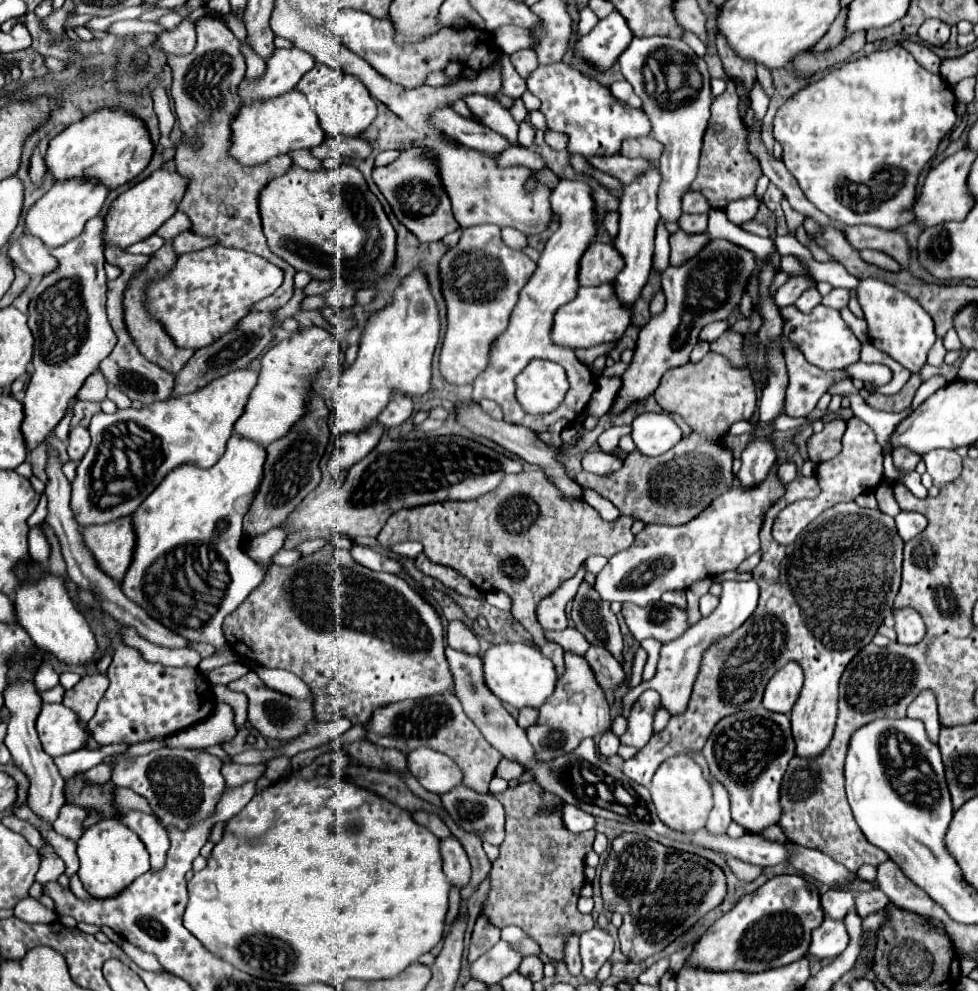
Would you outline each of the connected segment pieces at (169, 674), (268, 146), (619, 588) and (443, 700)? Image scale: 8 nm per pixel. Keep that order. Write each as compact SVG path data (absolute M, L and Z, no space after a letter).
M118 641L114 647L116 653L108 669L110 687L100 699L96 715L88 721L92 739L98 745L136 745L154 739L166 739L168 735L180 733L194 723L204 721L206 715L214 711L216 701L210 683L198 673L198 669L174 669L148 663L140 657L138 651L122 647Z
M296 87L276 99L264 99L244 107L232 123L232 147L230 155L244 165L260 165L270 157L294 151L312 149L324 141L326 133L318 125L318 117L308 105L308 99Z
M774 463L764 481L748 489L734 477L730 491L718 495L700 515L696 515L696 519L678 527L658 523L646 525L636 535L632 547L608 559L606 567L596 575L594 589L604 597L604 601L646 605L650 601L658 601L666 591L688 589L694 581L738 569L746 557L760 549L760 525L766 511L778 503L784 491L786 487L778 477L778 463Z
M452 693L430 695L414 701L406 699L400 703L378 707L366 721L364 739L378 747L398 749L402 753L408 753L418 747L440 751L464 771L464 783L468 783L468 787L476 793L488 793L488 783L494 777L494 771L502 759L500 751L486 743L480 729L468 719L468 715L462 711L458 697Z

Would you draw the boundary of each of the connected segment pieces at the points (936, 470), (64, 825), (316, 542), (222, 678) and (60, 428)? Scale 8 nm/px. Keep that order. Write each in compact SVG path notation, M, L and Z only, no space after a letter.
M934 449L922 455L928 473L934 479L934 485L940 487L948 481L954 481L962 471L962 457L950 449Z
M66 803L62 809L60 809L60 815L56 817L54 821L54 831L76 841L84 829L82 829L82 821L86 819L86 811L82 807L76 807L72 803Z
M306 539L306 541L298 543L294 549L300 551L300 553L304 553L304 555L308 555L308 553L312 553L312 551L318 551L318 549L324 547L324 545L326 545L324 539Z
M228 663L228 665L222 665L220 669L214 669L210 673L202 673L206 675L206 679L216 685L216 683L230 683L230 681L236 681L240 677L244 677L246 673L250 673L250 667L248 665L242 665L242 663Z
M68 409L66 417L56 425L54 429L54 435L60 439L60 441L66 441L68 439L68 427L70 427L70 419L72 419L72 409Z

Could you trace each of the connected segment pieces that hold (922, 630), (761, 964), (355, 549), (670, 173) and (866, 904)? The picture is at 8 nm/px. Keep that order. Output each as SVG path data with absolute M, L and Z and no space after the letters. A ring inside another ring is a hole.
M904 607L904 609L894 609L892 615L894 615L894 631L898 643L916 645L922 641L922 637L926 635L926 627L918 611L914 611L912 607Z
M778 875L766 881L754 893L744 895L732 911L720 917L694 945L694 951L688 963L696 967L708 967L710 971L766 971L774 967L782 967L786 963L794 963L796 959L806 957L812 929L816 929L824 921L824 911L820 907L820 893L818 887L808 883L800 875Z
M352 545L348 553L352 555L352 559L356 559L356 563L360 563L372 571L384 571L384 573L398 573L400 571L400 563L396 563L388 555L372 551L370 547Z
M636 37L620 55L618 63L624 79L634 87L634 93L644 103L644 111L652 123L652 137L664 145L658 161L662 173L658 211L662 213L664 221L678 221L682 215L680 201L696 177L702 137L710 119L710 73L702 57L698 57L684 41L672 37ZM646 75L652 75L656 81L652 91L646 91Z
M874 887L874 889L870 889L870 891L854 893L854 897L856 897L856 911L858 911L860 917L866 917L868 913L878 911L878 907L884 907L886 903L890 903L890 901L886 899L886 895L884 895L878 887Z

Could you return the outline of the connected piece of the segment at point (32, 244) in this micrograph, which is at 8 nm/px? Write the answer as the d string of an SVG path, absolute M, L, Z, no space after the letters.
M22 235L12 241L8 247L8 255L12 261L28 275L46 275L58 267L56 259L52 259L48 247L40 243L40 239L32 239L32 235Z

